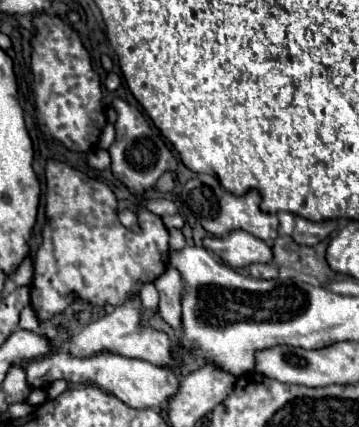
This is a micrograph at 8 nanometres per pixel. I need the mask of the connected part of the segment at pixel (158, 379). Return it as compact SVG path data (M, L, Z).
M58 349L52 351L48 357L32 361L26 373L28 373L28 385L32 389L46 389L52 381L62 377L70 383L92 381L102 389L110 391L112 395L116 395L122 403L126 403L132 409L164 409L168 405L168 399L172 399L172 395L176 395L176 391L180 389L180 377L172 369L142 359L126 359L114 353L100 353L94 357L80 359L80 357L72 357L64 349Z

